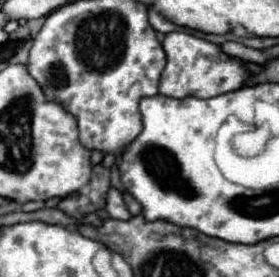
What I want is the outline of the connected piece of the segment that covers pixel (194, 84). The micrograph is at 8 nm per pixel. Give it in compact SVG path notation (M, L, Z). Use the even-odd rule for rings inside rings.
M187 31L167 33L163 41L163 49L167 55L167 65L163 69L161 83L159 83L161 95L173 97L173 99L185 99L185 97L209 99L229 91L237 91L251 79L251 73L243 67L241 59L227 55L225 51L221 51L219 45L199 39Z

